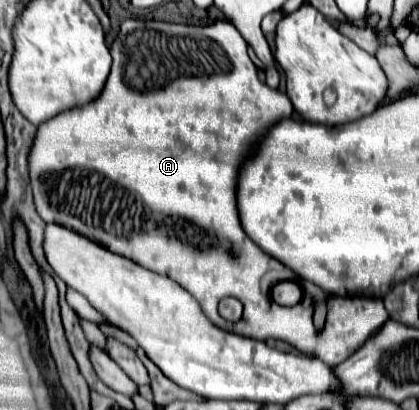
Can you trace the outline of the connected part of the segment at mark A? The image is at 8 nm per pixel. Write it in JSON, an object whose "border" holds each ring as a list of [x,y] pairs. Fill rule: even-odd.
{"border":[[[129,18],[129,20],[125,20],[121,24],[121,30],[119,30],[119,34],[117,34],[117,38],[115,38],[115,42],[111,46],[111,56],[113,56],[113,68],[111,68],[111,74],[107,78],[107,84],[105,84],[101,96],[97,100],[81,106],[81,108],[73,108],[69,112],[63,112],[63,114],[55,116],[53,120],[41,124],[39,130],[37,130],[37,136],[35,136],[31,154],[29,154],[29,178],[31,178],[31,188],[33,188],[35,206],[37,206],[39,216],[45,222],[53,222],[53,224],[59,224],[59,226],[63,226],[67,230],[79,232],[81,236],[87,236],[89,240],[97,242],[99,246],[105,246],[107,250],[113,250],[113,252],[123,254],[129,260],[135,260],[137,264],[141,264],[143,268],[149,268],[153,272],[159,272],[163,276],[173,278],[185,290],[189,290],[193,294],[193,298],[201,304],[203,312],[219,328],[239,330],[245,336],[253,336],[253,338],[259,338],[259,340],[265,340],[265,338],[285,340],[291,346],[295,346],[297,350],[315,354],[319,360],[323,360],[331,368],[337,366],[339,362],[343,362],[351,352],[355,352],[369,338],[371,332],[375,332],[377,328],[383,326],[383,320],[387,320],[389,314],[387,314],[387,310],[385,310],[385,306],[383,306],[383,302],[379,298],[361,298],[361,296],[339,298],[339,296],[335,296],[335,308],[333,308],[333,312],[331,310],[327,312],[327,322],[325,322],[323,332],[316,332],[312,317],[314,306],[317,302],[326,303],[329,296],[323,288],[319,288],[319,286],[314,284],[314,292],[311,293],[310,291],[311,303],[309,305],[311,307],[299,307],[302,305],[302,301],[295,307],[279,306],[279,304],[275,304],[271,300],[271,296],[269,296],[267,290],[263,292],[261,280],[271,270],[277,272],[277,282],[281,282],[281,280],[297,280],[297,276],[285,264],[281,264],[277,258],[273,258],[267,252],[263,252],[245,234],[245,230],[241,226],[241,220],[239,220],[239,210],[237,210],[237,178],[239,178],[241,166],[245,164],[245,160],[249,160],[253,156],[257,144],[271,130],[271,126],[275,126],[283,118],[291,118],[293,104],[287,98],[287,94],[281,94],[279,90],[271,90],[267,84],[263,84],[257,78],[257,68],[251,62],[251,58],[247,54],[247,44],[239,36],[237,28],[231,22],[227,22],[227,20],[217,20],[217,22],[209,24],[209,26],[187,26],[187,24],[169,24],[169,22],[157,22],[157,20],[133,20],[133,18]],[[165,216],[171,218],[171,224],[181,224],[183,230],[189,230],[189,228],[205,228],[205,236],[201,236],[201,246],[197,246],[199,242],[195,240],[195,236],[187,236],[187,238],[177,240],[175,234],[171,234],[169,230],[163,230],[159,226],[159,222],[165,222]],[[149,218],[155,218],[155,226],[149,226]],[[227,296],[233,296],[233,298],[237,298],[243,304],[243,308],[245,308],[245,322],[235,322],[233,324],[233,322],[227,322],[227,320],[223,320],[219,316],[217,304],[221,302],[221,298],[227,298]]]}

